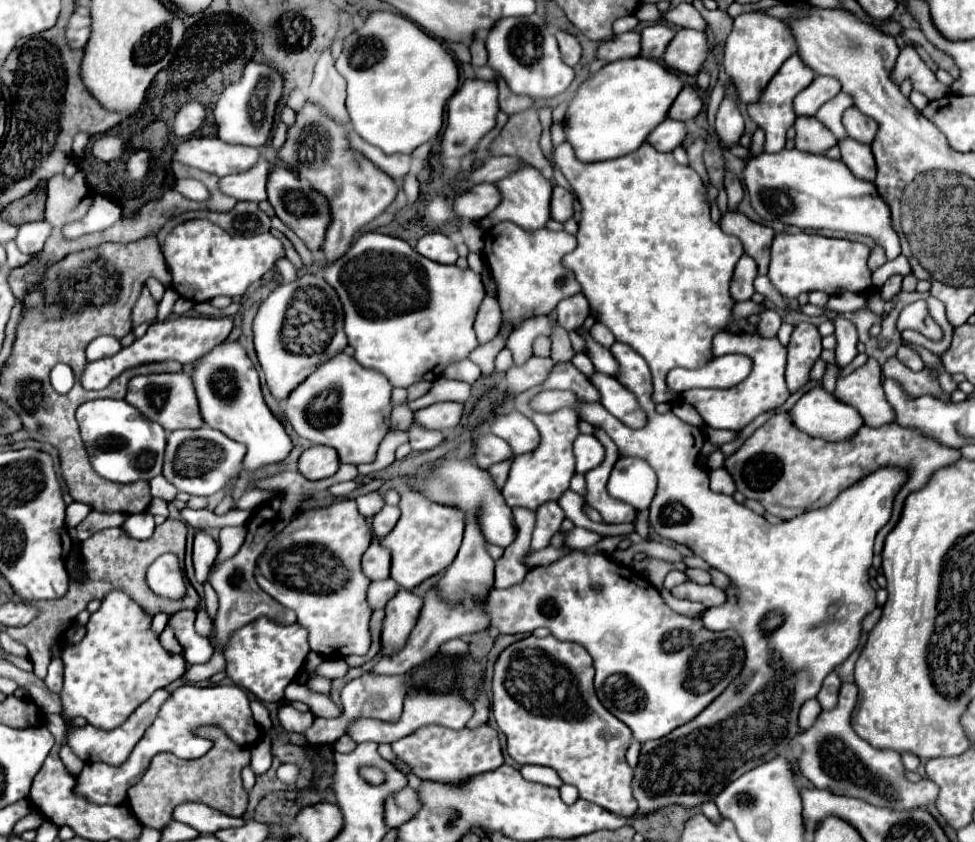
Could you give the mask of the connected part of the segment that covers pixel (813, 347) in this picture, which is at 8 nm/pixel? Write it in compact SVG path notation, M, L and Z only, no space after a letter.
M799 323L787 345L787 369L785 381L789 391L799 391L811 381L811 367L821 355L821 335L815 325Z

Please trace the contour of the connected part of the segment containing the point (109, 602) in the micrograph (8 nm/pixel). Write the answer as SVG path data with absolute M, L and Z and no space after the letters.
M111 591L101 607L89 617L87 621L87 635L77 645L65 645L61 659L65 663L65 681L59 693L61 697L61 715L63 719L83 717L89 725L97 729L115 729L119 727L145 699L151 697L153 691L169 685L171 681L179 679L185 673L185 659L183 655L171 655L161 645L159 639L149 631L151 617L143 613L143 609L131 601L121 591Z

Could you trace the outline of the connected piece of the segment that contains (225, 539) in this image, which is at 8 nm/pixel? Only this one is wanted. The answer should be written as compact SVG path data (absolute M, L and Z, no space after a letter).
M243 526L224 527L220 530L218 537L219 553L212 566L210 574L215 570L216 566L225 558L235 555L244 543L247 529Z

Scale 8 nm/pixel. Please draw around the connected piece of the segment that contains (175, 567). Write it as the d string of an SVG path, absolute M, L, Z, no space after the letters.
M173 553L155 559L155 563L151 563L151 567L147 569L145 579L147 579L147 587L159 597L179 601L185 595L185 579L179 561L175 559Z

